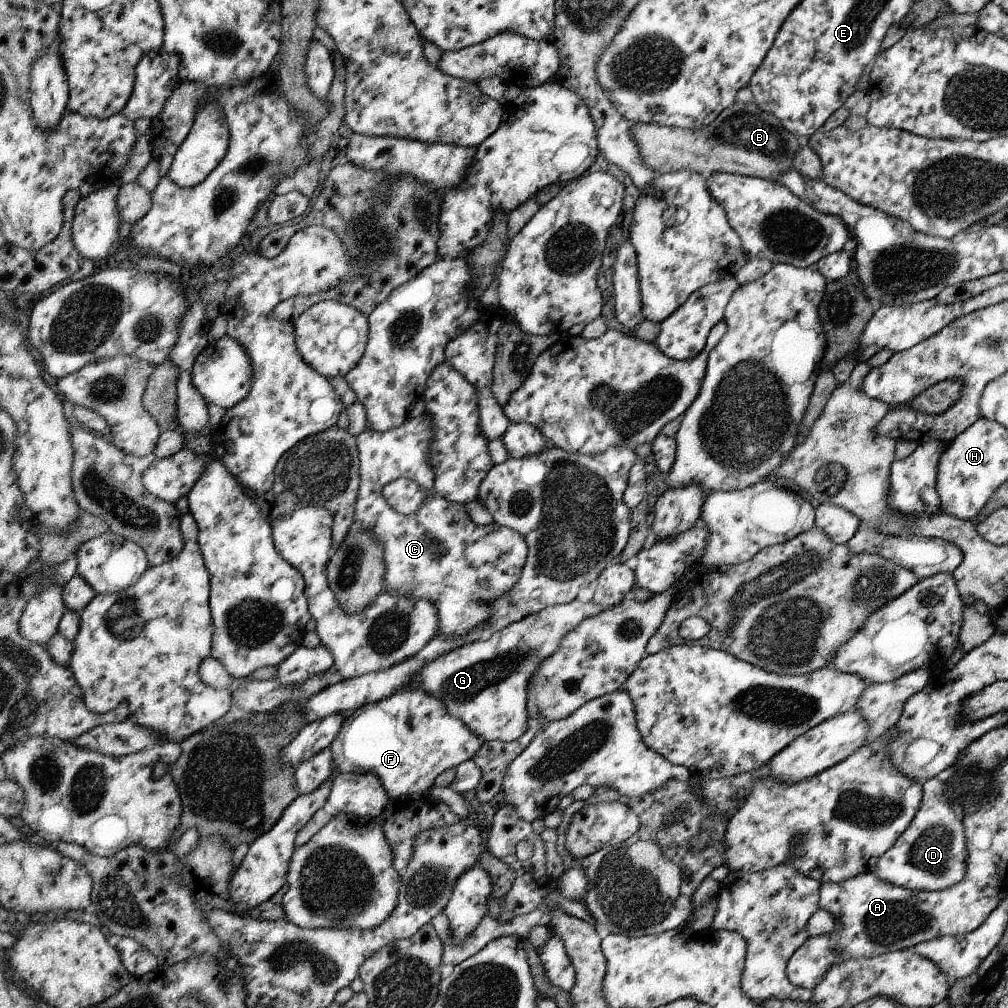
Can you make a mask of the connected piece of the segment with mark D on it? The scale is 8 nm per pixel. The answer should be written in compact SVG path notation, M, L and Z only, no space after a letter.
M946 775L926 780L923 787L924 797L917 817L871 872L884 882L909 890L945 890L961 882L966 873L969 850L965 826L949 798Z

